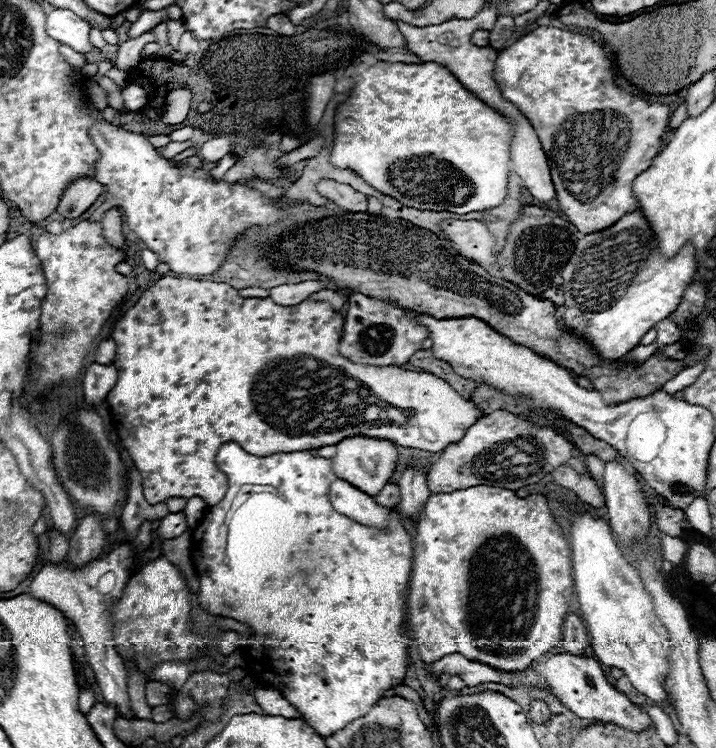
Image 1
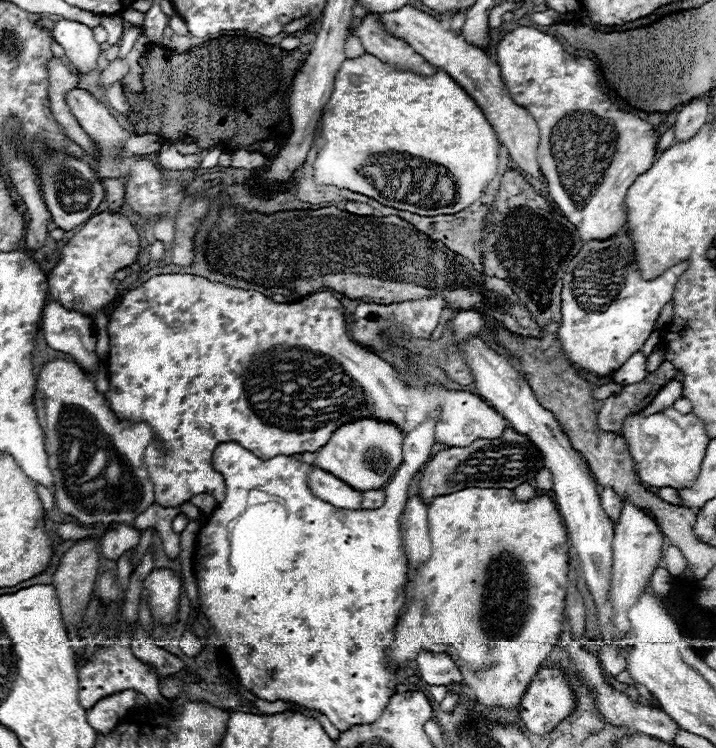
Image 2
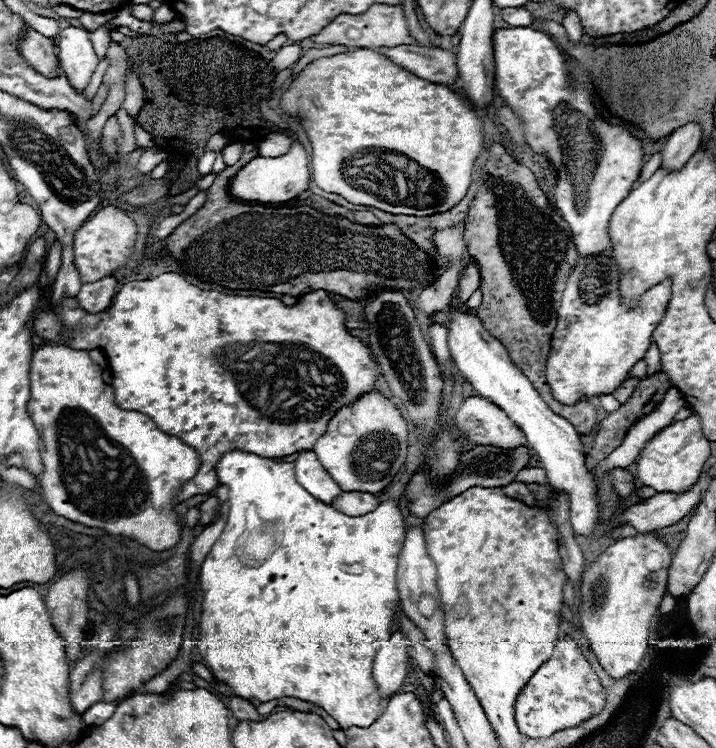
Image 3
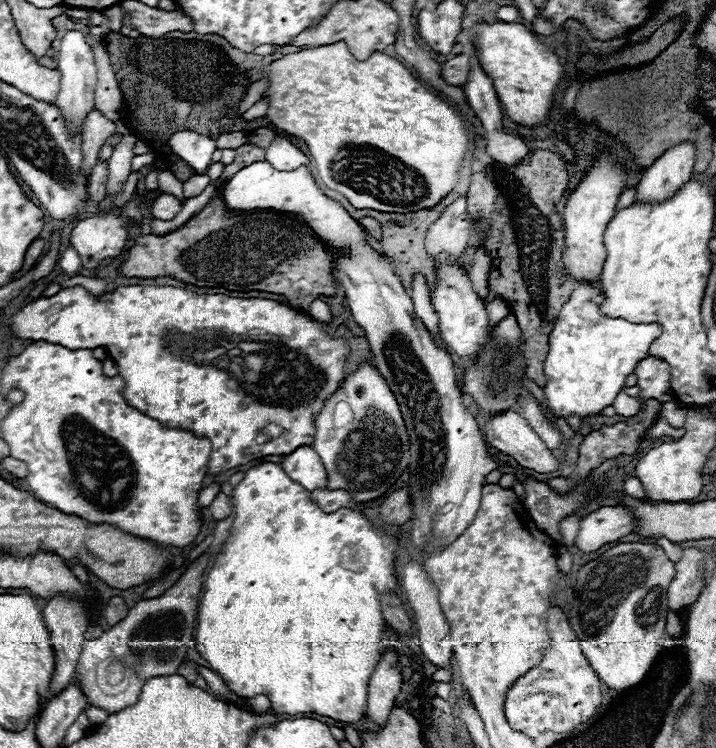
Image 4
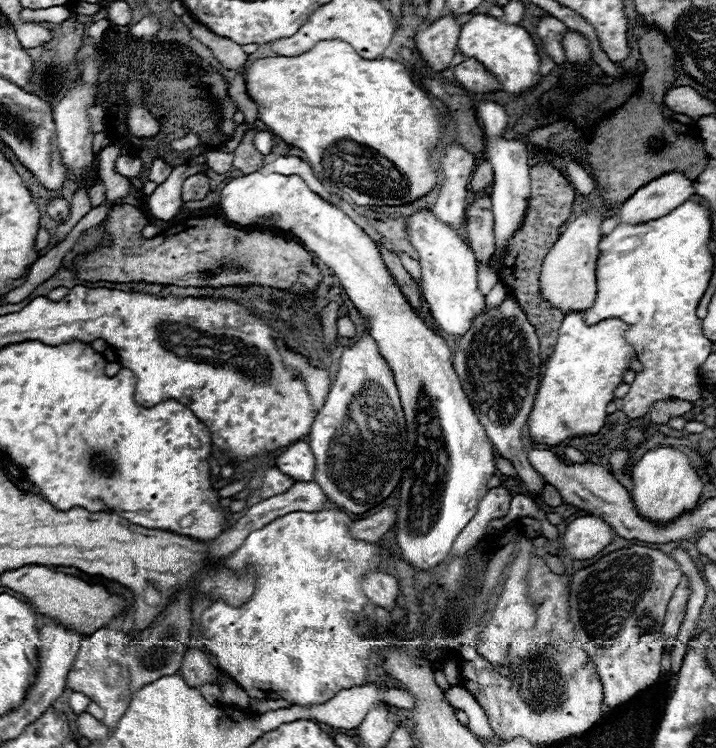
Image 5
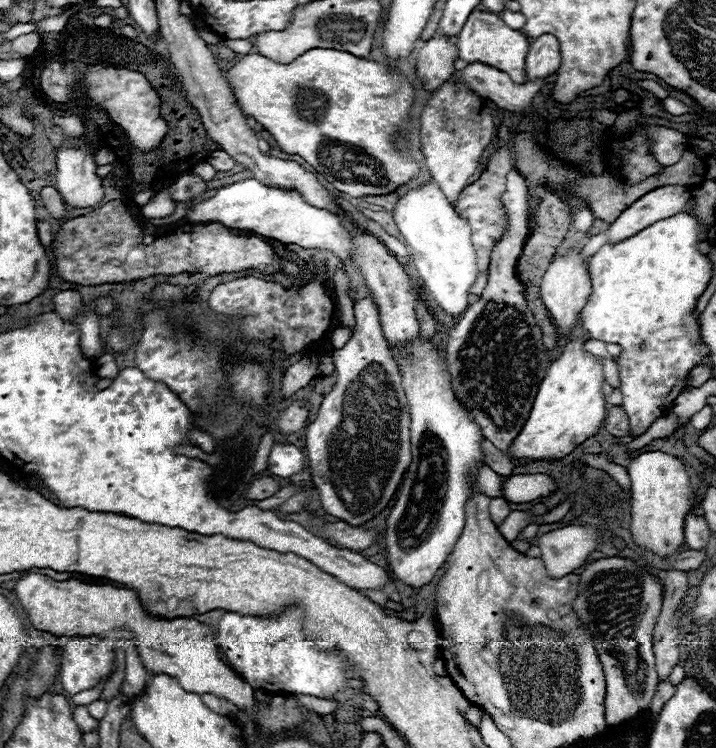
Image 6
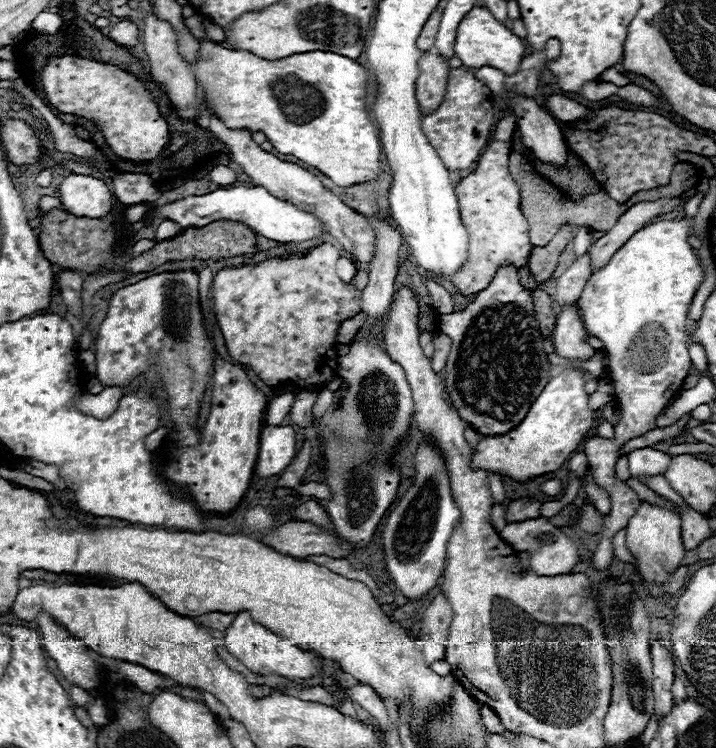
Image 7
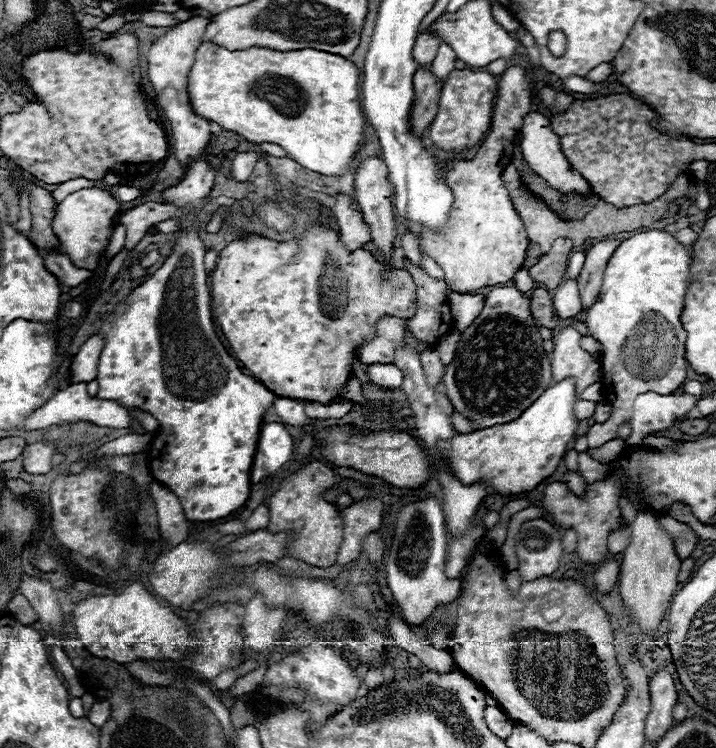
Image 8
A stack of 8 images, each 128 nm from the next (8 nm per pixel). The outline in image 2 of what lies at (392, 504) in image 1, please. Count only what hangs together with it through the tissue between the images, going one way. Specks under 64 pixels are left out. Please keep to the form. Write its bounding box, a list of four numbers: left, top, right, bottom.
[362,490,386,510]

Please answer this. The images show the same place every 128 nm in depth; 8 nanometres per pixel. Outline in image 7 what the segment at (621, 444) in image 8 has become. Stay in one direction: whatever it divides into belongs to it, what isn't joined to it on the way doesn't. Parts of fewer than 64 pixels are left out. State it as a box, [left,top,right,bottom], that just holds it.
[622,414,690,454]

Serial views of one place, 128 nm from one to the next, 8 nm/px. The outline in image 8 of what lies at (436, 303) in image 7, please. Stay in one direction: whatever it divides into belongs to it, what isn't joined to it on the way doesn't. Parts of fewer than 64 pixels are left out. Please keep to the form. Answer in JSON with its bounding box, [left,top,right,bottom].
[400,232,424,268]

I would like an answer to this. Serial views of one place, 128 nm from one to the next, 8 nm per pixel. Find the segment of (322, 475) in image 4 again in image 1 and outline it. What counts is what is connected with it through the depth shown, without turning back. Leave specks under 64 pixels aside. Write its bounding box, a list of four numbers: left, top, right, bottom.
[330,478,390,530]

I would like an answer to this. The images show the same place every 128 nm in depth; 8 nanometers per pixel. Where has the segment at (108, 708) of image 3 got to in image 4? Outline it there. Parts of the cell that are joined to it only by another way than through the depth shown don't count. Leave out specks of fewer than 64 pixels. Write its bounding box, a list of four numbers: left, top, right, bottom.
[86,706,108,726]

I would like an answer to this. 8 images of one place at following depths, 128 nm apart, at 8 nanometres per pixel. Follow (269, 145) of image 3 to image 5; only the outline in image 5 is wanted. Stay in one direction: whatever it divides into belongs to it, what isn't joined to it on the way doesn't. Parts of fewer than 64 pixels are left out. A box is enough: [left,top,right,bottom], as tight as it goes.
[272,156,340,204]

